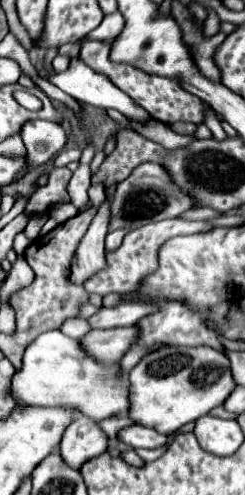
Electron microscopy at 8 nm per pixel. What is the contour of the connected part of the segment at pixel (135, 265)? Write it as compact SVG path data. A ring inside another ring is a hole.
M164 219L164 221L150 223L150 225L144 225L144 227L138 227L138 229L130 231L116 251L106 251L106 267L88 279L84 283L84 289L88 293L98 293L98 295L106 295L106 293L130 293L130 291L134 291L138 281L144 275L150 275L158 267L156 251L158 251L158 247L166 239L170 239L174 235L190 235L192 231L206 231L206 227L212 227L212 225L208 225L204 221Z

